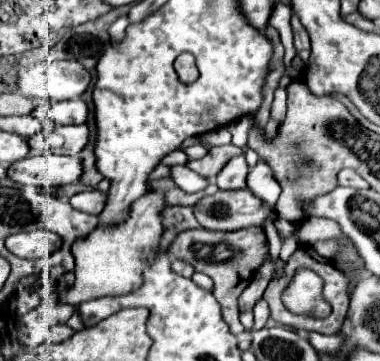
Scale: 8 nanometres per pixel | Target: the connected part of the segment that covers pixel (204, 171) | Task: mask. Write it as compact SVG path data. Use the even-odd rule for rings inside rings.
M222 145L222 147L212 147L208 151L208 155L204 159L198 159L198 161L188 161L186 167L190 167L192 171L208 177L208 179L214 179L220 169L236 155L244 155L242 149L238 149L236 145Z

